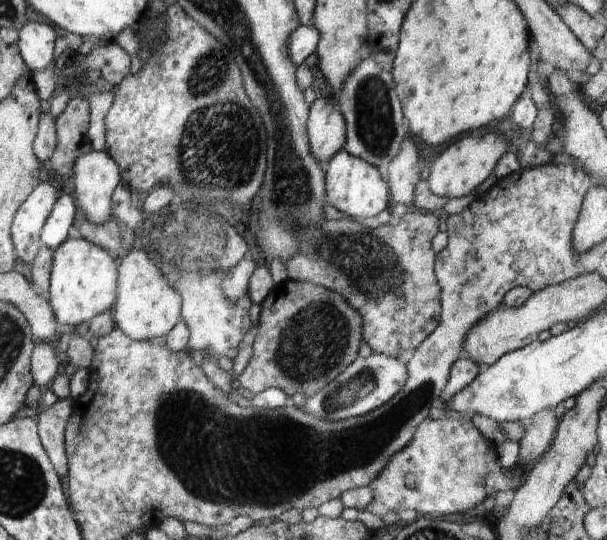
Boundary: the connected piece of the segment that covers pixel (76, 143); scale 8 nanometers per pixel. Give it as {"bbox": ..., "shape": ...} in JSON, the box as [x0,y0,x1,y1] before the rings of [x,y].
{"bbox":[50,97,94,177],"shape":[[[82,97],[71,98],[56,118],[57,145],[50,164],[58,175],[73,177],[74,163],[79,156],[94,150],[87,138],[90,107]]]}

